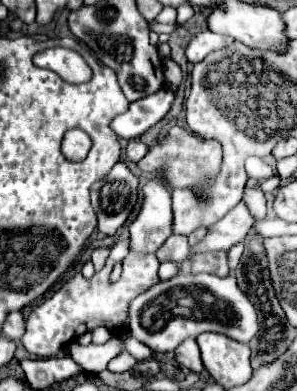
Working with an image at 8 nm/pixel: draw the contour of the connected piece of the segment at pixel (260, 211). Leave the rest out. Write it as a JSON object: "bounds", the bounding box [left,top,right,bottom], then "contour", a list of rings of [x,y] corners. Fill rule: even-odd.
{"bounds":[242,185,266,221],"contour":[[[246,185],[242,203],[248,207],[248,211],[252,213],[252,217],[254,217],[256,221],[258,221],[258,219],[264,219],[264,203],[266,203],[266,197],[264,197],[264,193],[262,193],[258,187],[248,187],[248,185]]]}

